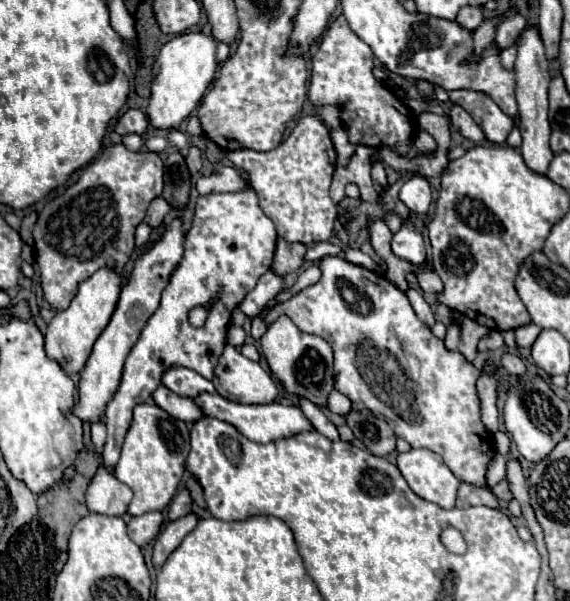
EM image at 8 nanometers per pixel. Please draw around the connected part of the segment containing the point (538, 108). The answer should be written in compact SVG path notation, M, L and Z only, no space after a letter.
M531 26L525 28L521 44L519 44L519 54L515 60L515 76L517 76L517 106L519 106L519 130L523 134L523 144L521 144L521 156L525 164L537 172L537 174L547 174L549 162L553 160L553 152L549 148L549 136L551 136L551 126L547 120L547 84L551 80L549 74L549 60L545 56L543 42L539 38L539 32Z

